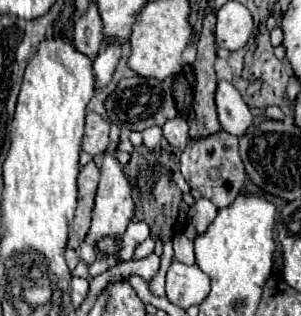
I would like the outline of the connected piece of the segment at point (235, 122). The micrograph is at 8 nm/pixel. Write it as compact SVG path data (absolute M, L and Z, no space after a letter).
M226 80L218 82L216 108L218 108L218 120L222 124L222 130L234 136L242 136L246 128L252 124L252 114L246 102L238 94L238 90Z

